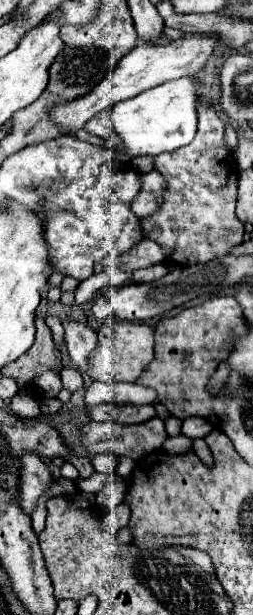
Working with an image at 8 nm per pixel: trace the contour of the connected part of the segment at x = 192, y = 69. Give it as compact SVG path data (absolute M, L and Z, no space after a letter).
M185 33L183 37L175 41L159 41L159 43L137 43L121 63L117 63L115 69L110 69L103 81L89 93L85 99L75 99L73 103L65 103L61 107L55 107L53 121L61 127L75 133L77 129L85 127L85 123L95 117L97 113L111 109L115 103L137 97L139 93L153 89L169 79L179 79L187 75L197 75L201 69L205 69L207 61L217 53L217 49L223 47L223 41L217 33Z

